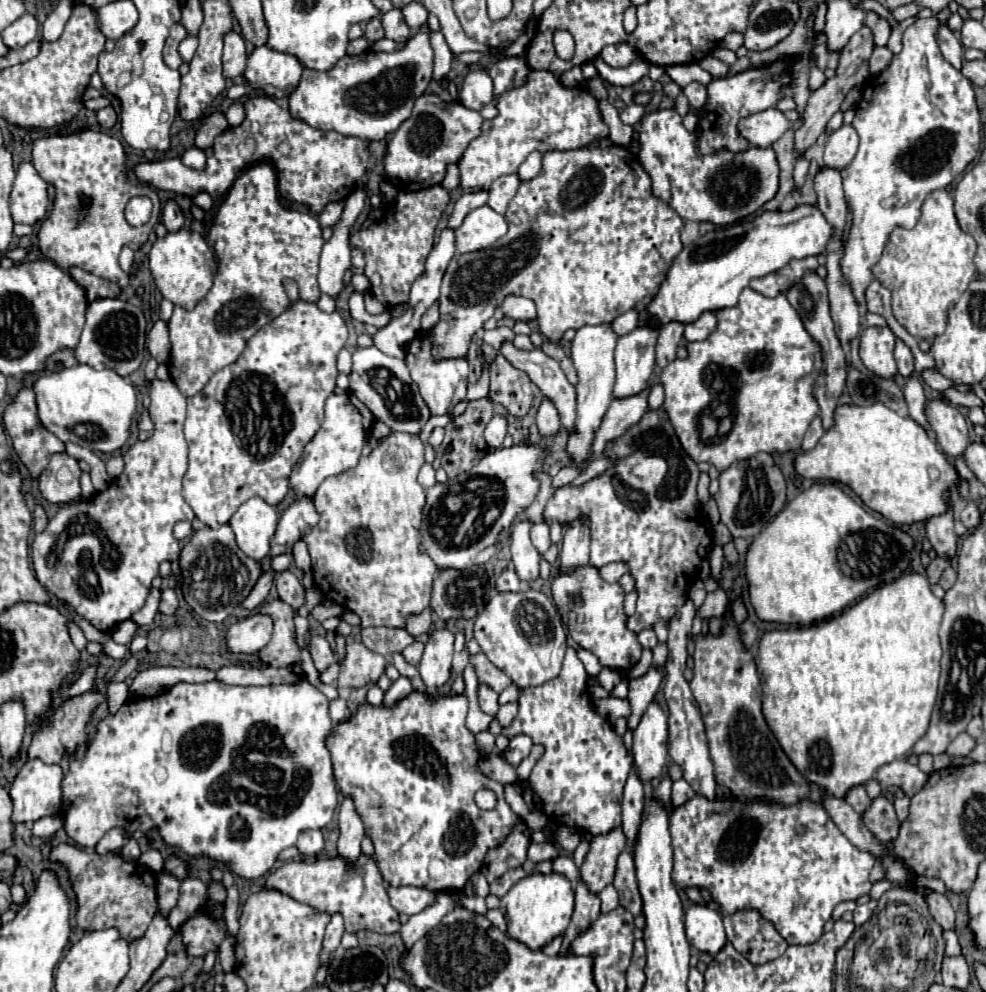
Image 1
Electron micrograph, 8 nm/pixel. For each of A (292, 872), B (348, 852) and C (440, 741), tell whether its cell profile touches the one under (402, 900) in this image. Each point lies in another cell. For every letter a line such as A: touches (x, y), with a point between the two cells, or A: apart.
A: touches (389, 900)
B: apart
C: touches (410, 885)

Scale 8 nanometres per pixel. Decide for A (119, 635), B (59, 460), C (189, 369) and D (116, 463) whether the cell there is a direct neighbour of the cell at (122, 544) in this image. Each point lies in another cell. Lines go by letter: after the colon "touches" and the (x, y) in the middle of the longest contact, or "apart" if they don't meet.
A: touches (118, 624)
B: touches (69, 502)
C: touches (178, 388)
D: touches (122, 470)

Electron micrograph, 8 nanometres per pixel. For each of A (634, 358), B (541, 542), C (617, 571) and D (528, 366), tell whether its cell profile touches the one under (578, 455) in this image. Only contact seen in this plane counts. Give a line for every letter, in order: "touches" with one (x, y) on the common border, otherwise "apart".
A: touches (614, 367)
B: apart
C: apart
D: touches (576, 411)

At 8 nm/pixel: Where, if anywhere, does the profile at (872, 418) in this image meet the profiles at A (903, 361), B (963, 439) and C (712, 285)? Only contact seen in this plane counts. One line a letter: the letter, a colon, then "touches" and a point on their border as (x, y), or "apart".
A: apart
B: touches (942, 450)
C: apart

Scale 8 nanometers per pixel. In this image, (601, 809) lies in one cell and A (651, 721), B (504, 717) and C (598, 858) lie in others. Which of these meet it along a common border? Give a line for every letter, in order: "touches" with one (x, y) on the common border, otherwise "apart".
A: touches (632, 757)
B: touches (515, 717)
C: touches (607, 831)

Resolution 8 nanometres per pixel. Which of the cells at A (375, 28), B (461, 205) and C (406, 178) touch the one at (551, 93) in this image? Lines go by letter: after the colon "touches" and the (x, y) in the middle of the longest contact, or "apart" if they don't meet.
A: apart
B: touches (476, 189)
C: touches (472, 141)

